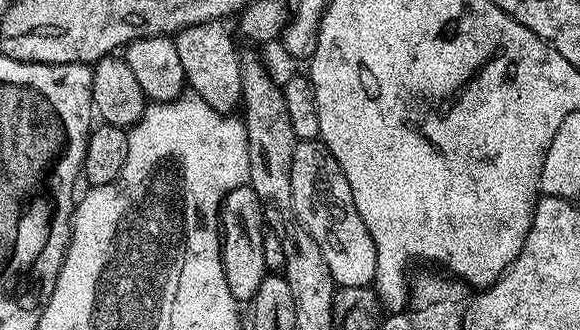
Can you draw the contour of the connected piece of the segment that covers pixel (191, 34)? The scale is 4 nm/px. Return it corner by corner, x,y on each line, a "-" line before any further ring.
222,22
194,24
192,28
173,35
173,39
176,52
180,55
180,64
184,67
187,87
209,106
216,108
216,112
230,116
234,114
234,109
242,106
240,68
243,59
238,58
238,50
234,47
235,35
230,35
224,27

